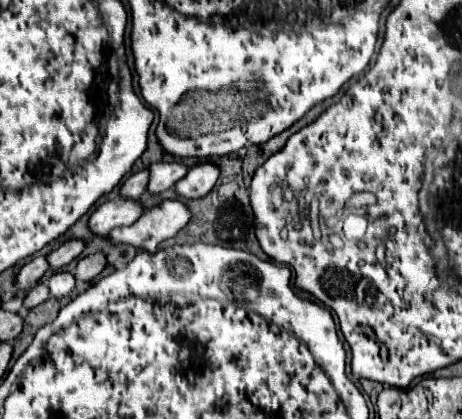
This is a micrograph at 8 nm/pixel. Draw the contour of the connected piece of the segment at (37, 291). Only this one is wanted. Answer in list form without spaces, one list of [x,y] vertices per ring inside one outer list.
[[[38,282],[36,288],[32,288],[32,290],[28,292],[28,296],[24,298],[24,308],[28,310],[28,308],[32,308],[32,306],[38,306],[38,304],[46,302],[48,296],[50,296],[50,294],[48,294],[48,286],[42,284],[42,282]]]

